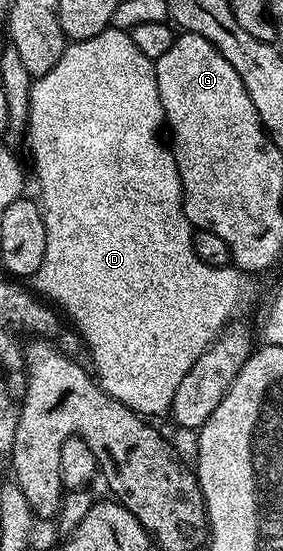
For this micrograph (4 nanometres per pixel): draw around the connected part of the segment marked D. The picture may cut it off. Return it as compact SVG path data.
M110 28L99 32L99 36L91 36L91 40L79 40L78 42L69 42L66 45L63 56L59 56L59 64L55 64L55 68L51 68L51 72L47 72L41 78L36 79L31 88L31 96L29 97L29 120L27 123L27 135L29 134L29 150L33 153L33 166L37 169L37 182L41 185L41 198L39 197L39 205L41 207L41 215L45 221L47 228L47 252L43 256L43 264L39 268L39 272L35 276L35 290L38 295L50 298L54 302L54 307L62 306L65 309L64 317L77 325L77 330L81 333L83 341L89 345L89 354L93 357L92 369L95 371L96 381L99 383L101 389L109 393L110 398L119 400L127 408L131 408L136 414L142 416L150 416L149 414L165 414L170 413L173 401L175 400L175 388L179 388L180 382L183 381L183 376L187 376L187 372L191 372L191 366L195 364L206 348L213 342L216 342L221 337L223 331L230 325L229 322L233 318L233 313L241 306L241 301L245 298L245 281L246 275L242 271L234 268L232 265L227 266L209 266L197 254L197 243L195 241L195 227L189 223L185 210L181 207L181 177L179 176L179 168L177 161L173 155L172 149L168 145L161 143L161 138L157 133L162 133L163 123L165 122L165 113L163 112L163 104L159 100L159 84L157 83L157 67L154 59L143 56L143 52L139 52L139 48L135 48L135 40L132 33Z

